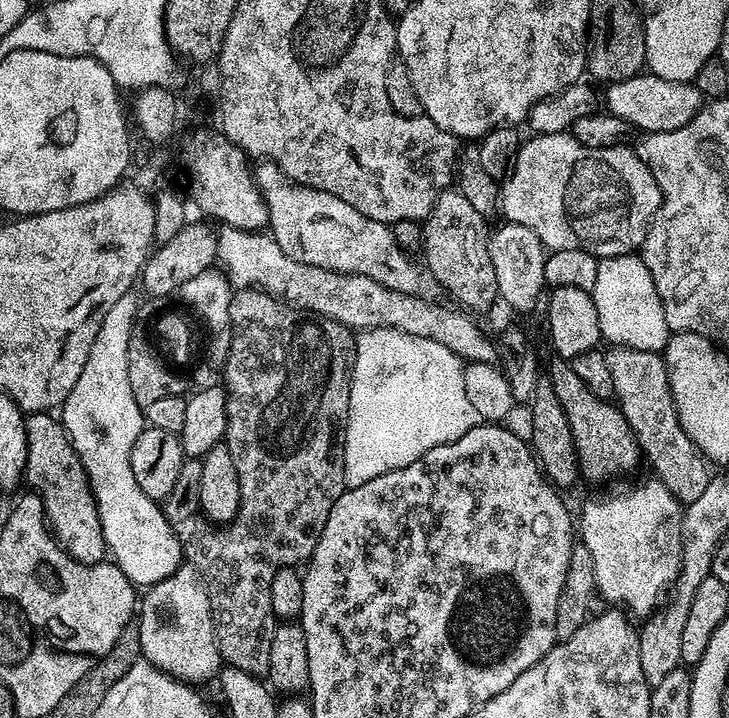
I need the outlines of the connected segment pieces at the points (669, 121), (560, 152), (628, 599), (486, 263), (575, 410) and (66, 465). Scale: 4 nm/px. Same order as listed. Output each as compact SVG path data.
M651 74L626 78L622 82L607 85L603 90L605 92L602 104L605 104L603 107L607 115L622 118L622 122L626 122L629 129L641 128L641 133L644 134L678 130L694 119L702 107L702 97L695 83L679 84Z
M555 132L554 134L542 134L541 136L532 134L521 143L516 151L516 159L512 161L511 169L507 176L503 177L498 188L498 212L504 215L503 219L510 224L521 224L527 228L532 228L534 234L542 241L545 249L557 252L558 250L586 250L592 256L603 258L606 256L631 256L643 244L648 236L648 228L652 225L652 219L656 216L656 211L660 208L660 187L654 178L654 174L648 169L648 163L640 157L639 151L635 147L628 148L624 144L614 144L605 148L591 148L582 146L568 132Z
M655 478L640 480L637 484L620 484L613 492L590 501L581 510L580 516L578 512L578 536L580 532L579 539L586 550L590 550L590 558L594 558L594 578L600 591L600 599L605 605L615 606L633 617L647 617L661 607L660 599L663 598L664 591L667 588L669 591L680 577L681 519L680 501L674 498L674 494L670 494L670 490L666 490L661 480Z
M459 190L441 192L422 224L422 253L427 275L431 279L433 276L454 299L462 303L459 305L478 312L484 312L492 303L497 303L500 295L498 277L494 274L494 262L490 262L488 249L490 228L484 224L487 224L486 217L478 214Z
M559 358L546 372L547 379L552 382L554 394L564 407L566 418L570 422L572 441L576 447L576 464L581 477L588 480L604 480L607 476L616 476L619 472L628 472L639 460L642 460L640 444L634 438L626 418L612 400L603 400L594 395L574 374L571 363Z
M46 412L31 413L25 419L24 429L28 432L26 438L26 462L24 463L24 476L29 480L31 487L38 493L44 504L44 518L52 533L56 537L57 544L83 564L101 563L109 555L108 543L102 534L102 522L98 514L96 496L92 493L92 487L88 481L86 470L78 458L78 454L72 445L72 439L59 419L55 415Z

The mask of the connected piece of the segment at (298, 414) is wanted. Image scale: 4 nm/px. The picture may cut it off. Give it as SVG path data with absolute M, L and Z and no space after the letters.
M245 288L237 291L230 306L230 322L232 323L232 345L228 355L228 363L222 369L222 384L228 393L226 410L228 425L224 431L224 440L233 456L234 467L238 472L238 490L241 494L240 508L234 519L223 526L209 527L209 532L200 532L192 541L182 548L187 563L198 570L200 581L206 586L210 598L212 620L216 623L216 641L221 661L225 665L246 670L246 674L267 677L270 666L270 642L276 629L278 618L270 602L270 582L274 582L274 574L283 568L300 566L311 557L312 551L318 546L318 538L322 538L322 530L326 530L326 518L330 518L330 510L334 510L334 502L346 490L344 482L344 429L348 423L350 410L350 386L352 385L352 367L356 361L356 336L353 329L339 324L336 320L328 320L315 314L300 314L293 324L288 324L289 305L285 301L262 292L259 288Z

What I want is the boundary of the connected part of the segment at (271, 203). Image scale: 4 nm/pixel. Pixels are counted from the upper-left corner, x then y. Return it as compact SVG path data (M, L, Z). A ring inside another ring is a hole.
M264 162L259 166L261 168L257 167L254 175L268 207L267 227L278 246L282 246L290 258L322 270L369 276L390 290L402 290L406 294L425 291L426 276L421 265L416 265L408 257L411 255L394 242L389 225L374 222L374 218L366 218L366 214L358 214L354 206L342 202L342 198L334 194L296 184L282 174L276 164Z

